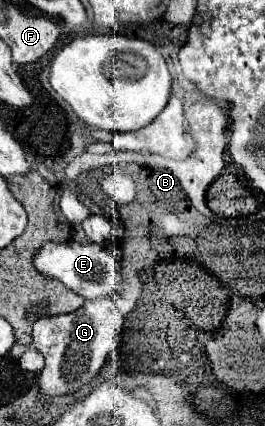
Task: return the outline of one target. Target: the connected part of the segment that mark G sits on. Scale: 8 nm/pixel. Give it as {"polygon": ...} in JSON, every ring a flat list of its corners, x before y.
{"polygon":[[115,294,97,298,95,302,85,302,71,314,39,318,33,326,33,344,45,356,45,368,39,376,43,396,53,398,75,394,85,382,89,384,115,348,121,326,123,316,115,306]]}

